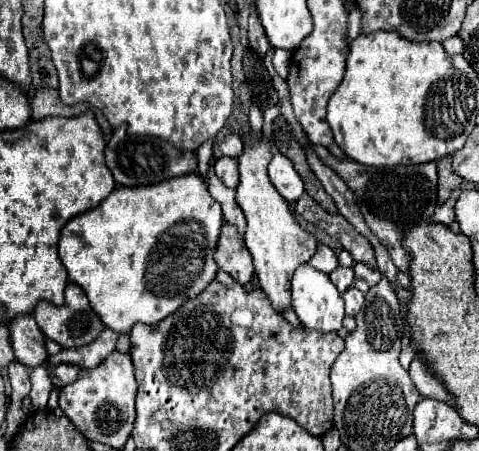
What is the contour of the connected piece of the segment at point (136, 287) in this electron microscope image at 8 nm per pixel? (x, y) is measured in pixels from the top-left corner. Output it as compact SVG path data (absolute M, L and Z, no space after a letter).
M197 173L173 177L147 187L117 187L101 205L75 215L63 225L59 259L63 261L69 279L85 291L101 323L115 333L129 333L135 323L159 323L183 301L197 297L215 279L219 267L213 253L221 225L221 205L209 195L205 181L197 177Z

